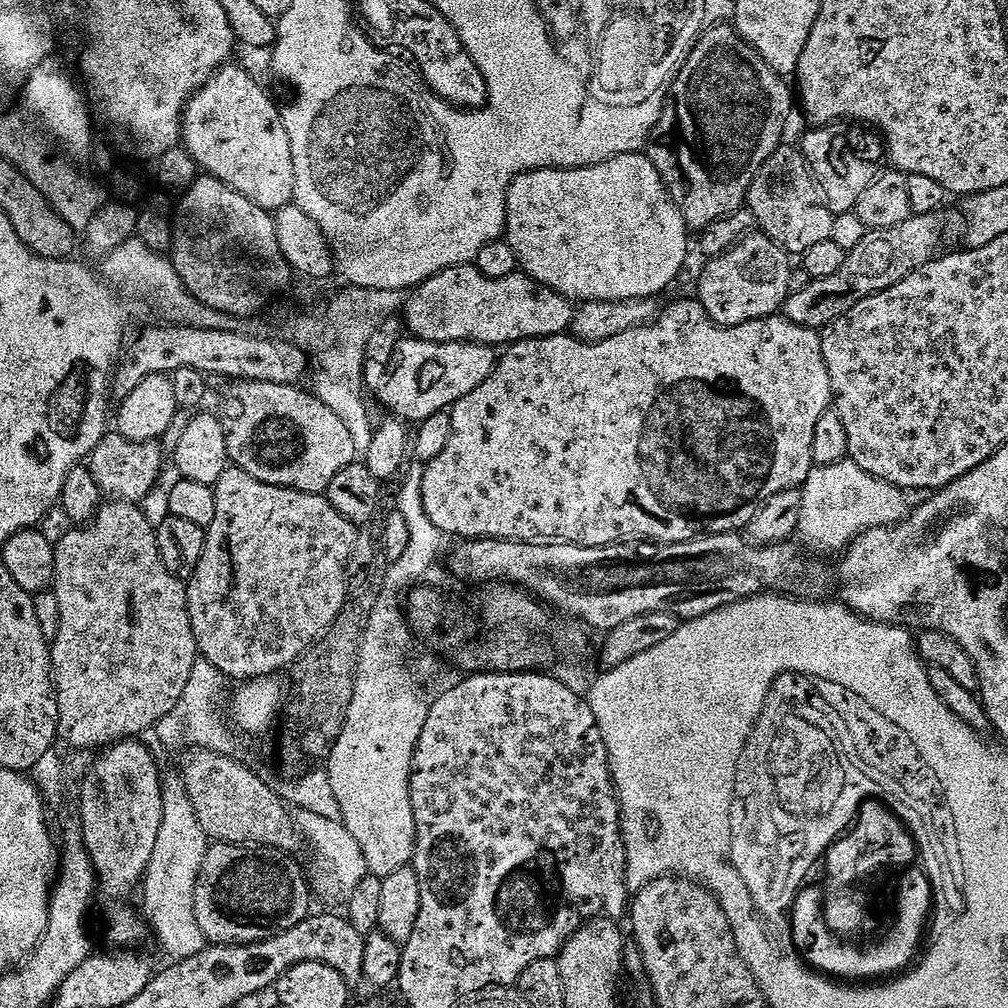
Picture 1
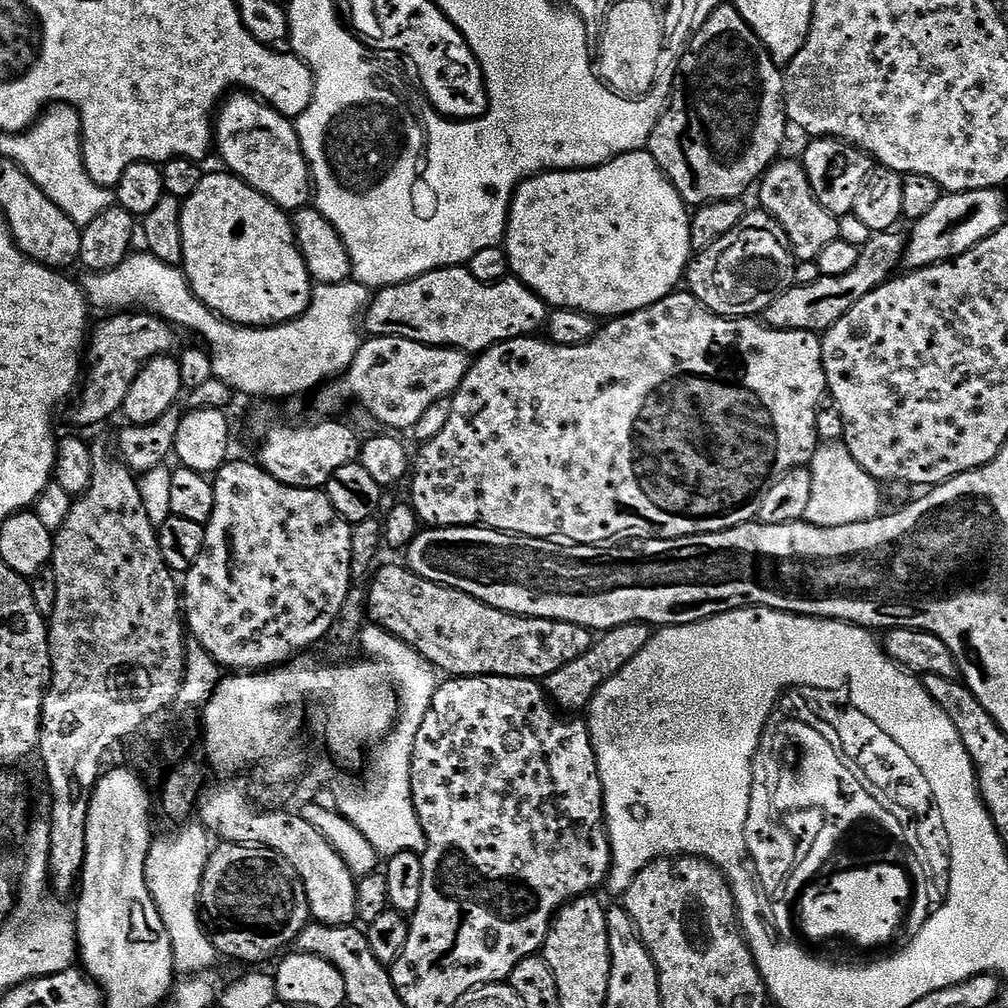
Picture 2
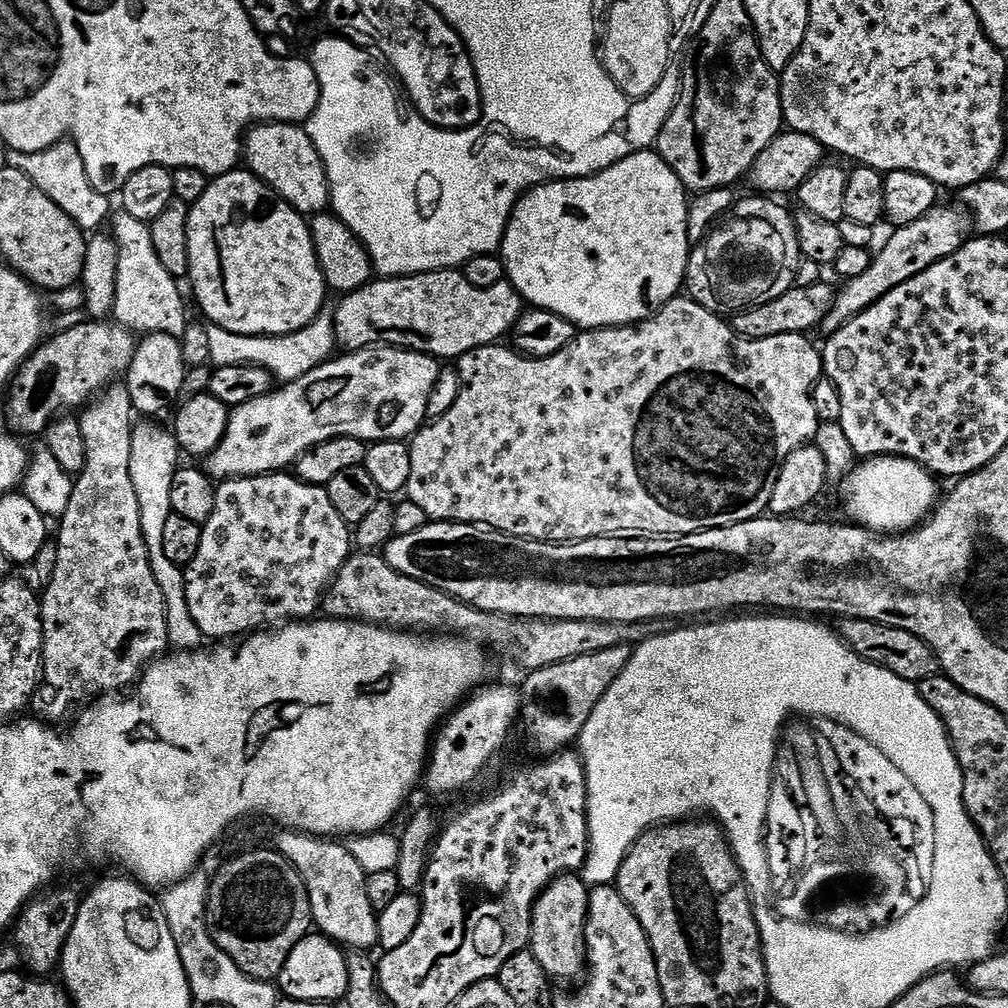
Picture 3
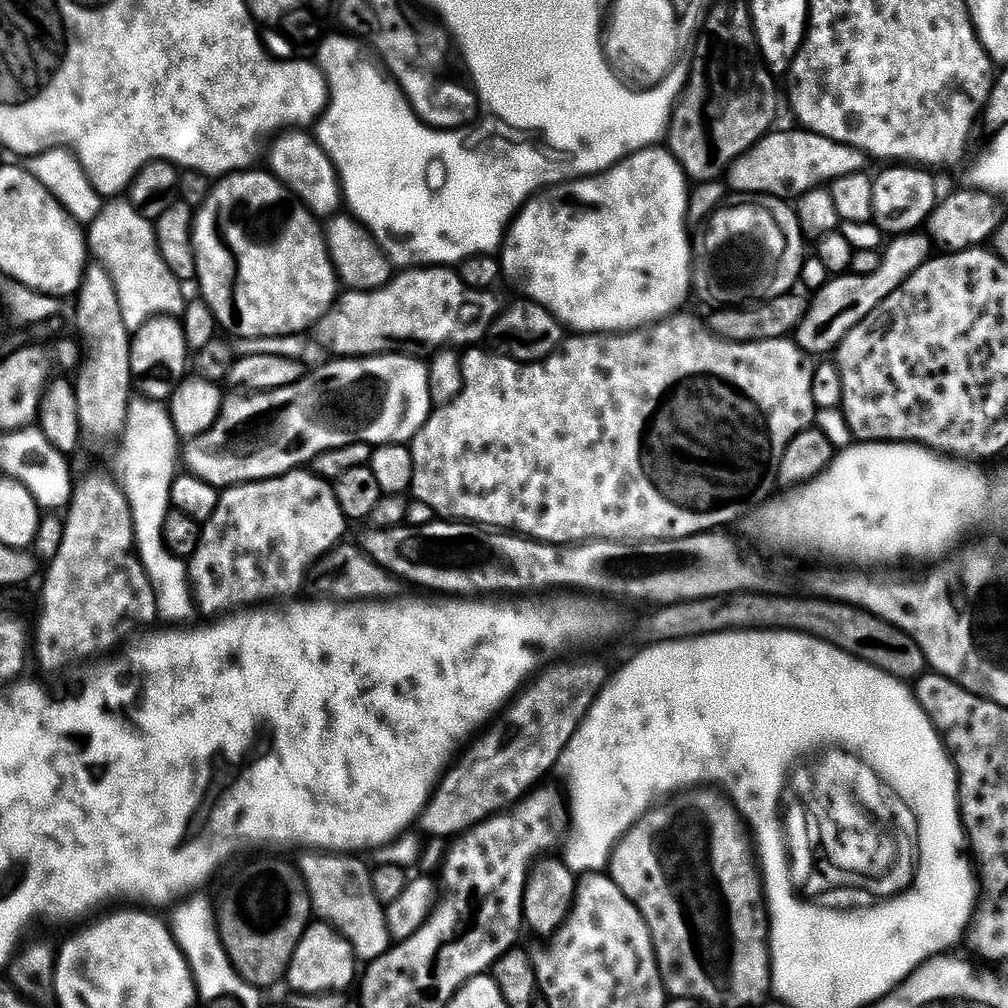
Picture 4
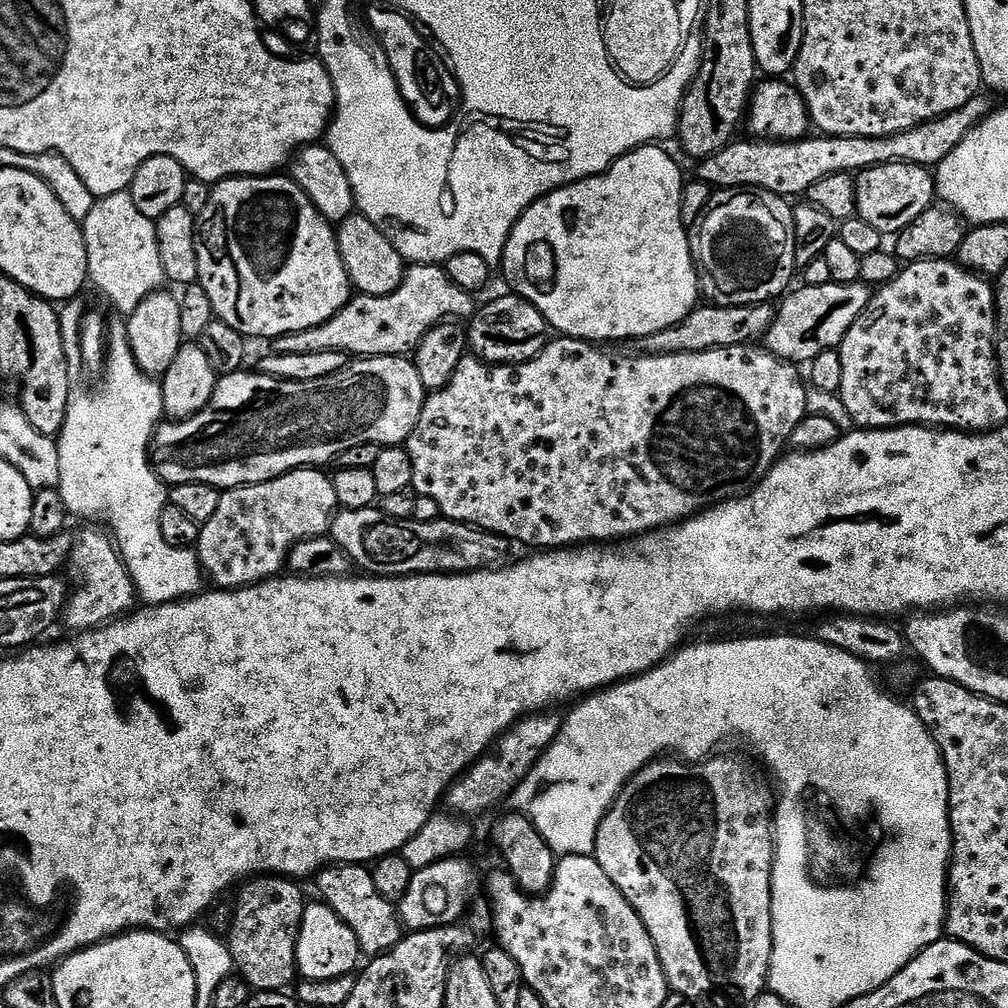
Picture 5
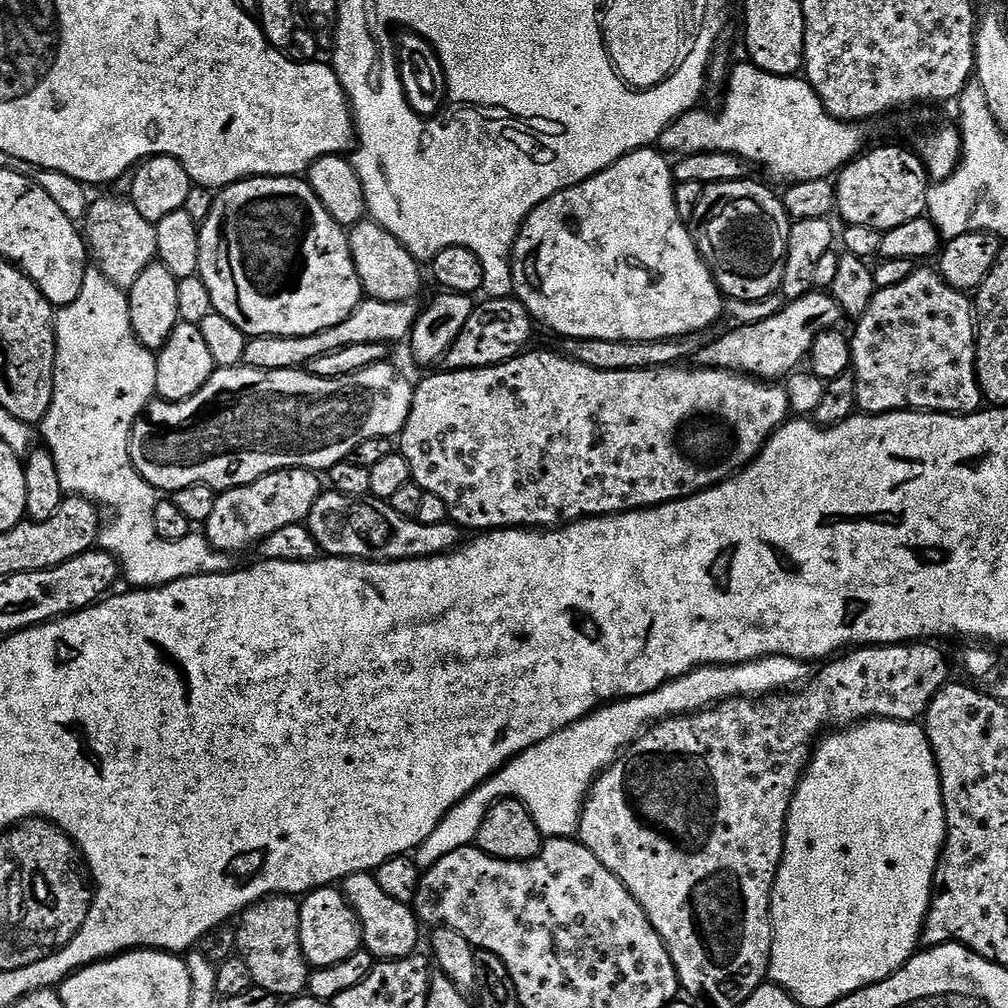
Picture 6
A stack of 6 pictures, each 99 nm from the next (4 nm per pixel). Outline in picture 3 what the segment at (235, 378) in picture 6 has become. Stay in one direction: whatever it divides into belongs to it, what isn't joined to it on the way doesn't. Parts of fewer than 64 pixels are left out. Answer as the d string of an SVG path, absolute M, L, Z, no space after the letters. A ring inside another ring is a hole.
M377 346L364 348L361 352L337 355L310 370L310 374L287 381L262 398L254 398L231 409L226 434L211 456L207 457L206 471L220 482L242 476L267 476L287 469L284 468L287 464L288 467L295 465L309 450L334 438L358 438L365 442L407 441L425 423L430 390L434 390L434 382L438 382L441 367L437 357L424 352L410 352L407 348Z

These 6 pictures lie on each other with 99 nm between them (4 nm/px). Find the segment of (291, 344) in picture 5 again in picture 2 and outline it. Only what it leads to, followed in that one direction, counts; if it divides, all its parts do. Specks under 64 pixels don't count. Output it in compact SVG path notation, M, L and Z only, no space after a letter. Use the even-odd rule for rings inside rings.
M457 266L454 268L439 268L433 272L422 274L418 278L408 281L406 284L391 284L388 288L381 288L373 295L372 303L369 304L367 312L364 314L362 321L362 328L369 337L373 336L393 336L394 338L406 338L410 342L418 342L419 344L428 344L431 348L455 348L463 350L468 354L479 354L485 352L488 348L494 347L496 344L501 344L507 340L513 340L519 336L535 337L536 332L545 327L550 315L549 305L544 303L544 299L536 292L532 292L520 280L509 278L506 280L499 280L496 284L487 284L486 282L478 282L474 278L474 274L470 274L467 267Z

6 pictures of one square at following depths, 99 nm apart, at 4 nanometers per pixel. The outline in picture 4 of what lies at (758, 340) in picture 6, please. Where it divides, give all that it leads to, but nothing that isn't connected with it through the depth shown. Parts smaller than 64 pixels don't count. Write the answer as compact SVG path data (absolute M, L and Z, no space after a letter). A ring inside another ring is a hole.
M900 234L893 240L896 241L883 249L880 265L878 270L874 270L874 274L837 276L829 279L828 284L819 288L811 297L812 300L805 307L804 316L794 331L795 344L804 353L813 357L820 356L823 352L835 353L842 338L846 338L846 334L850 334L850 330L854 330L854 326L858 326L858 322L862 322L862 318L866 318L866 314L870 314L870 310L874 310L878 302L894 294L894 290L898 290L898 286L902 286L902 282L906 282L906 278L910 278L910 274L914 274L914 270L922 267L933 255L933 245L925 235Z

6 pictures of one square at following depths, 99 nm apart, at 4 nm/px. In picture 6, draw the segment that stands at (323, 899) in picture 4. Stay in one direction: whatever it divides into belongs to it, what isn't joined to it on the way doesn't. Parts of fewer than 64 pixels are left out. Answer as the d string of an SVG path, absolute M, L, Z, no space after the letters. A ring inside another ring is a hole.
M359 872L348 876L342 881L344 897L350 902L354 914L358 914L362 934L364 935L363 947L377 961L404 960L413 955L420 944L420 928L422 922L416 917L413 905L397 902L388 897L382 886L378 886L372 872Z

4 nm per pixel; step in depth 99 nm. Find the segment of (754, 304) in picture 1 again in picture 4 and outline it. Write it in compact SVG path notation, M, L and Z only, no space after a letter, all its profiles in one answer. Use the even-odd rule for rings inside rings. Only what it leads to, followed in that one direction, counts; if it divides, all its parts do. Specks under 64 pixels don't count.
M749 196L737 199L737 204L725 203L708 217L704 233L694 244L692 286L694 296L712 306L752 306L757 302L787 296L797 287L800 271L806 259L806 237L800 231L796 209L787 200L773 196Z

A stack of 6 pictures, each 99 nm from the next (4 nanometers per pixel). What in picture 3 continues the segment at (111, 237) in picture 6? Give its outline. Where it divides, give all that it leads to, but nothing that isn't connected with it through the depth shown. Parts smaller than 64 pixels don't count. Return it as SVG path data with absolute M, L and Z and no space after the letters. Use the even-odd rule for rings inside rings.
M123 212L116 215L112 220L112 233L119 250L116 300L112 311L115 323L137 334L160 332L179 339L188 329L190 318L186 316L177 277L163 269L155 253L148 224Z

